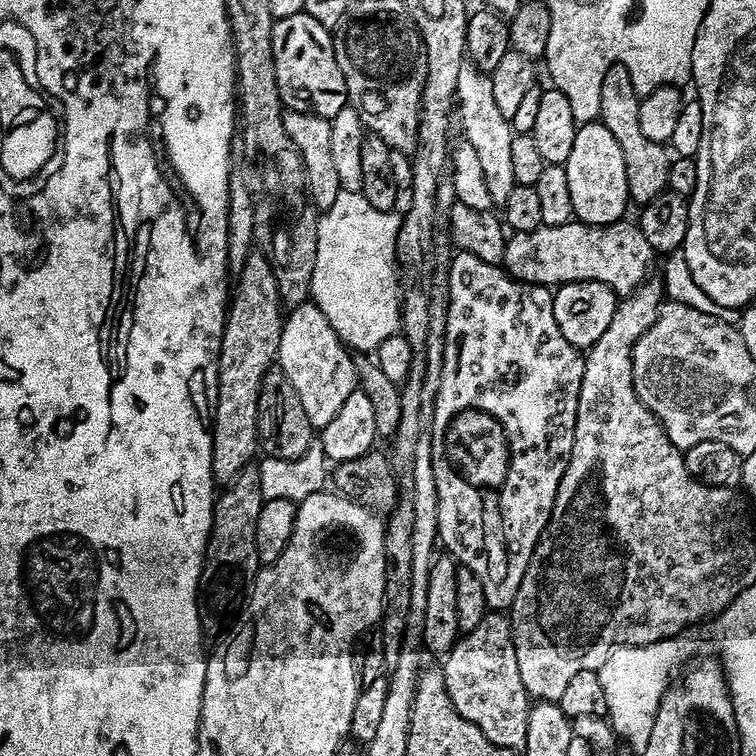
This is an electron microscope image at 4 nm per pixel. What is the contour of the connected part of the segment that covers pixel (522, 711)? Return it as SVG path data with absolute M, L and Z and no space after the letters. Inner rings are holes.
M489 611L474 630L457 639L448 655L443 657L442 667L454 710L458 710L466 722L474 722L490 742L517 754L523 753L530 697L522 686L522 674L518 674L518 654L514 654L511 619L499 611Z

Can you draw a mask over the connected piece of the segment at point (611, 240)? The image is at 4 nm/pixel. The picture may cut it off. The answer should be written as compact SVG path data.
M569 222L562 226L542 226L533 232L512 232L504 242L502 267L515 280L526 284L559 286L593 280L610 286L617 297L629 296L649 279L654 253L650 242L642 238L635 224L582 224Z

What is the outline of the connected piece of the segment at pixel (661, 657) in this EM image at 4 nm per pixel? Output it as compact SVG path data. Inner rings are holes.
M684 638L659 640L633 648L618 648L598 669L600 689L602 694L606 694L606 716L612 731L621 741L625 740L636 754L643 754L646 750L660 699L664 697L664 691L673 679L672 671L678 664L683 665L689 659L687 656L688 644Z

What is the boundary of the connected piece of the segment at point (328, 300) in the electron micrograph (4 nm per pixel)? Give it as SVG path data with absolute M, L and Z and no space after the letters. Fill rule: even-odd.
M341 190L338 198L334 198L334 206L326 209L319 217L319 221L317 262L313 272L311 299L320 307L322 314L326 314L330 326L334 326L334 330L349 349L360 354L375 353L376 347L386 342L386 338L397 335L401 331L402 284L394 275L394 269L397 267L396 239L401 217L395 211L383 212L374 209L361 191Z

